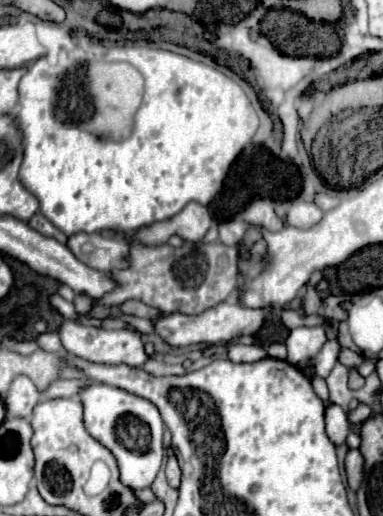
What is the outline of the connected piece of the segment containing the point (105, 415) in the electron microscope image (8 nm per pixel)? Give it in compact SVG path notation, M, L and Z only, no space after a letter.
M100 383L84 387L78 397L84 405L84 427L98 443L112 451L120 469L120 481L132 491L150 487L162 465L164 421L158 409L144 397Z

